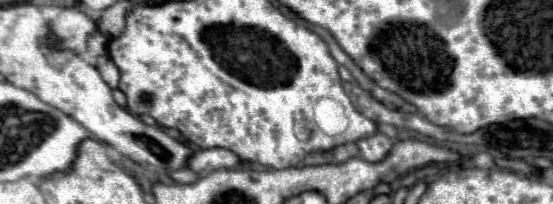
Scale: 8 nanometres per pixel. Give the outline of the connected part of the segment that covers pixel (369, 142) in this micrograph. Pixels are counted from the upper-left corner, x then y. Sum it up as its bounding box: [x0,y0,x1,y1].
[356,132,392,162]

